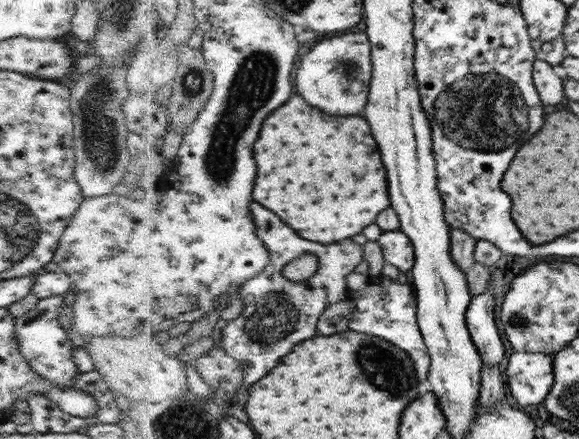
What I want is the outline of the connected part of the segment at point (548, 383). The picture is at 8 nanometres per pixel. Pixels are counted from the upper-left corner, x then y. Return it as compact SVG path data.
M514 351L506 372L511 394L523 406L540 404L554 386L552 358L546 354Z

